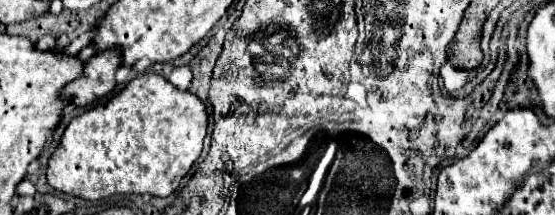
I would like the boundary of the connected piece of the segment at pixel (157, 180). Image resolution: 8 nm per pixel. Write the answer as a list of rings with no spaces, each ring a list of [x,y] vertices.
[[[139,75],[107,103],[101,103],[71,119],[59,147],[51,155],[47,181],[57,191],[71,193],[81,199],[105,199],[115,193],[149,193],[157,197],[169,197],[177,191],[181,179],[199,159],[205,135],[207,111],[197,95],[177,89],[163,75]]]

